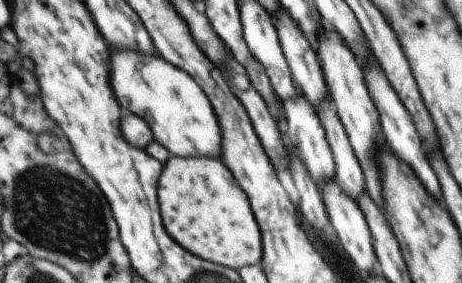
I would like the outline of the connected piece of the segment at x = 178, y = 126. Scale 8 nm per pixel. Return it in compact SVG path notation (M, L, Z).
M110 50L112 72L116 74L114 92L131 113L140 115L149 124L153 140L168 150L170 156L218 158L222 138L216 111L198 84L176 66L164 62L160 56L146 56L134 50Z

